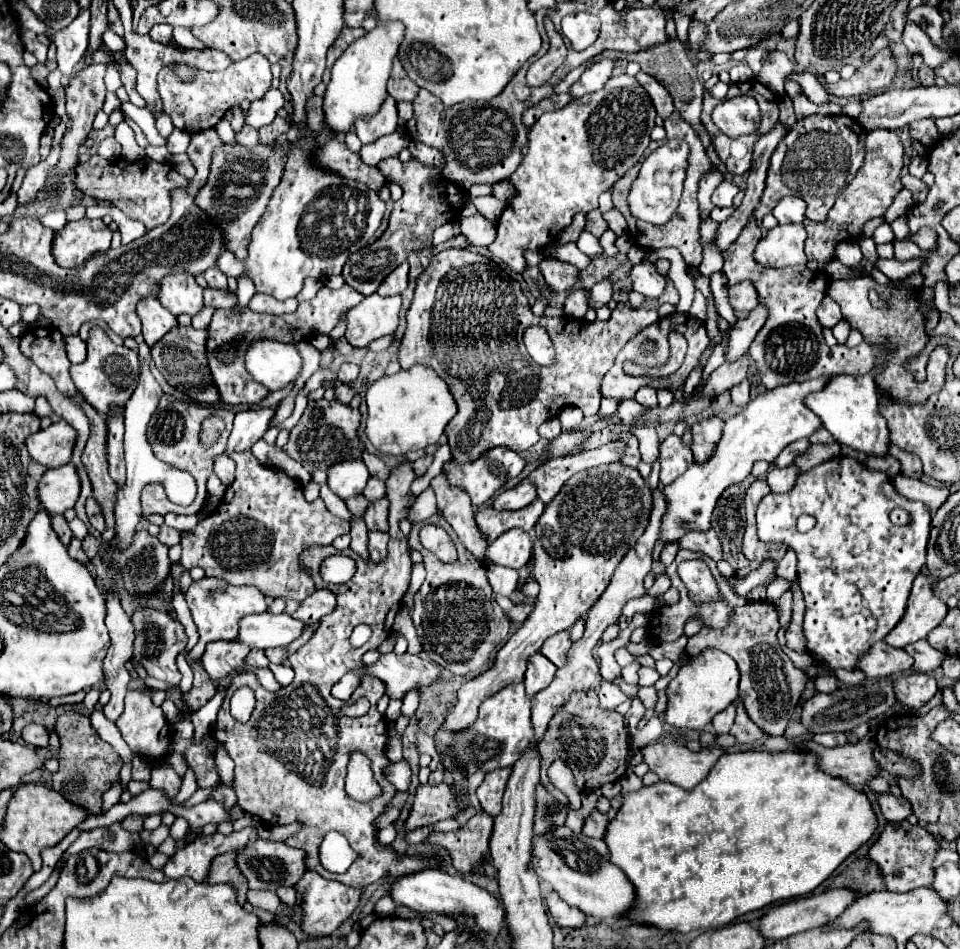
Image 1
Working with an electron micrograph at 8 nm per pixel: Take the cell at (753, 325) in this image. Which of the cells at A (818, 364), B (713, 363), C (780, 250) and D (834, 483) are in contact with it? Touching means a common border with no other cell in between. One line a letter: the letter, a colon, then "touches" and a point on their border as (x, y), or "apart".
A: touches (761, 326)
B: touches (727, 346)
C: apart
D: apart

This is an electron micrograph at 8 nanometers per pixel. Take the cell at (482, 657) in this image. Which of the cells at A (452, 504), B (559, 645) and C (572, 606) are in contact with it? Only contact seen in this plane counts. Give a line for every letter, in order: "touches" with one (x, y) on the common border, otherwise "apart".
A: touches (459, 539)
B: apart
C: touches (482, 671)

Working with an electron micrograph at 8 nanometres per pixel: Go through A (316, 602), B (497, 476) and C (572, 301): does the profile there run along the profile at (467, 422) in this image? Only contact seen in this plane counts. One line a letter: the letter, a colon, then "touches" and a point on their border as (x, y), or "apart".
A: apart
B: touches (483, 453)
C: touches (573, 317)

